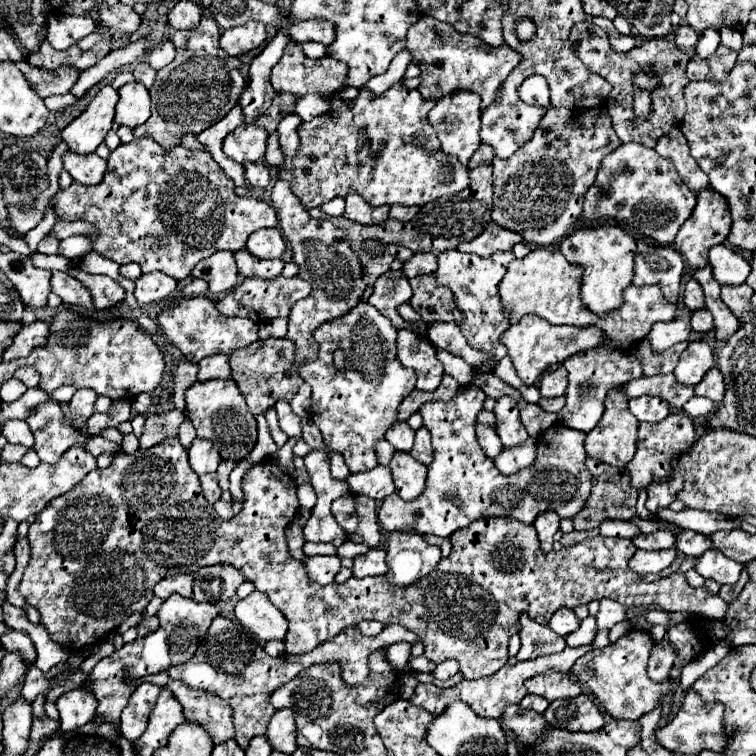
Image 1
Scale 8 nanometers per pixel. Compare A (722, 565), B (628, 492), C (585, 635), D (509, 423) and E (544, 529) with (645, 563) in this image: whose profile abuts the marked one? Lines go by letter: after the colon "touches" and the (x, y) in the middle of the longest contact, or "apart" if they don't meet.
A: apart
B: apart
C: apart
D: apart
E: apart

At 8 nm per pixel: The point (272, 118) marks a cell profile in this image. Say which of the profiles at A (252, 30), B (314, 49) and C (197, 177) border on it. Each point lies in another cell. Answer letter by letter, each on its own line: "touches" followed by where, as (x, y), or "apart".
A: apart
B: apart
C: apart

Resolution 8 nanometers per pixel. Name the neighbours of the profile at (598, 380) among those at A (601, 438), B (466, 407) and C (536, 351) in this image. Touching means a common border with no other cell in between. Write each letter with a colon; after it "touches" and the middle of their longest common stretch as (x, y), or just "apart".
A: touches (603, 410)
B: touches (571, 427)
C: touches (581, 351)

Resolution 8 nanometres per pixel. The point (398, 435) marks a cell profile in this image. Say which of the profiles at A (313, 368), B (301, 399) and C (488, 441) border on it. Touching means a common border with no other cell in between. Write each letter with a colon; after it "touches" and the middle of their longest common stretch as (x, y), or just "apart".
A: touches (387, 429)
B: apart
C: apart

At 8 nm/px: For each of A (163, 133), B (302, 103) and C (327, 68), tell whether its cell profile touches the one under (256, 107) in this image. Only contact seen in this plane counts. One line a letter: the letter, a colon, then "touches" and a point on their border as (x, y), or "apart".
A: touches (245, 84)
B: apart
C: touches (273, 67)

